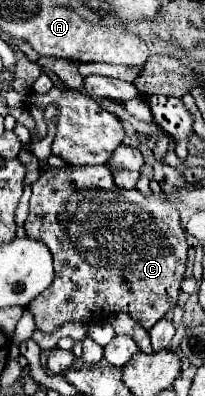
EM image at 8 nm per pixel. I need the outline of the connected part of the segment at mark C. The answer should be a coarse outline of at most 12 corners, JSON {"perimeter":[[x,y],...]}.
{"perimeter":[[106,165],[50,167],[26,235],[54,257],[40,331],[174,309],[174,197]]}

